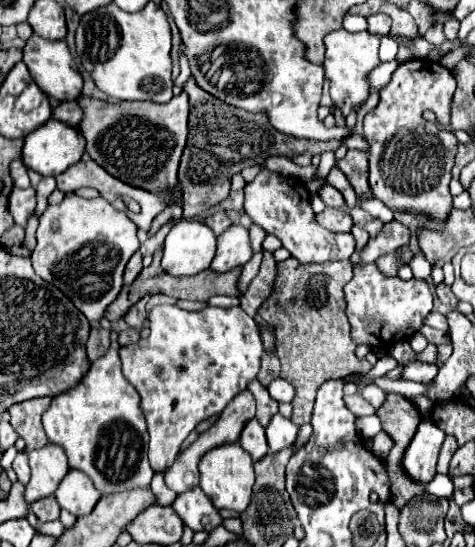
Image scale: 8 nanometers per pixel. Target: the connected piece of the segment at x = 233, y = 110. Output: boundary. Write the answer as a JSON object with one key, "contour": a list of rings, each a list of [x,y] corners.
{"contour":[[[190,75],[190,79],[182,87],[190,97],[190,119],[188,119],[188,143],[180,161],[178,169],[178,181],[184,189],[182,197],[182,209],[184,217],[200,217],[210,207],[224,201],[230,193],[230,179],[232,175],[240,173],[244,167],[254,167],[266,161],[266,157],[272,155],[300,155],[300,153],[322,153],[322,151],[336,151],[341,141],[332,139],[329,141],[313,141],[308,139],[296,139],[288,137],[280,131],[276,131],[264,113],[250,113],[242,111],[238,107],[232,107],[216,97],[212,97],[208,91],[200,89]]]}

